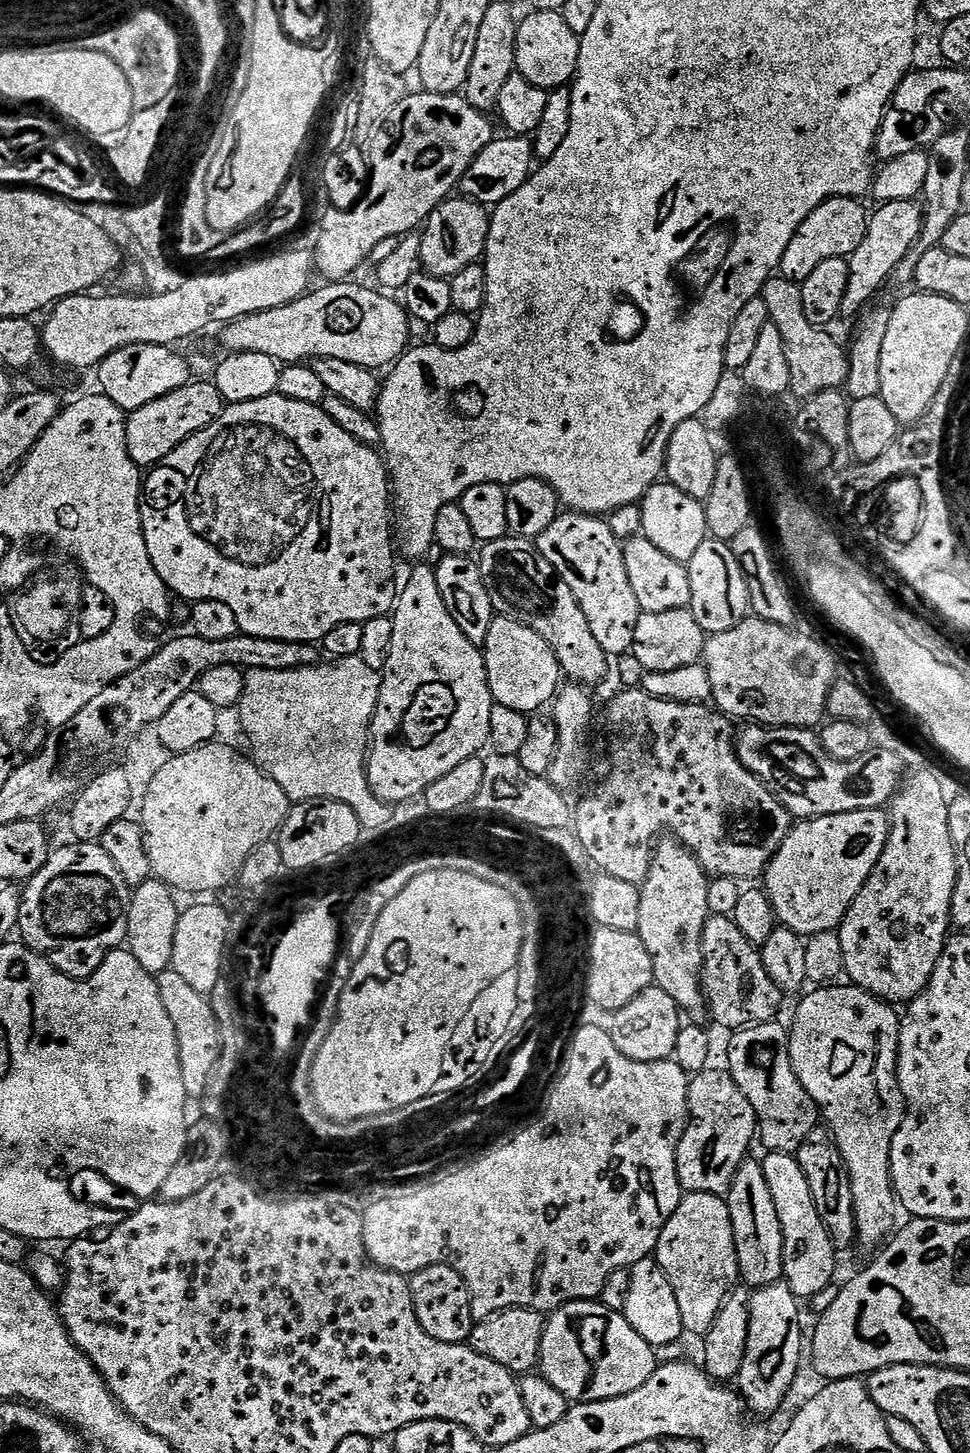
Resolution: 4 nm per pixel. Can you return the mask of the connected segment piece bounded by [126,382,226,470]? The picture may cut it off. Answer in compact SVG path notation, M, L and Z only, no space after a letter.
M190 382L154 402L146 402L138 410L127 413L126 416L126 450L130 450L130 458L142 470L147 470L153 464L160 464L166 454L170 454L186 438L198 434L198 430L206 430L210 422L219 418L226 407L226 401L216 389L215 383L196 384Z

